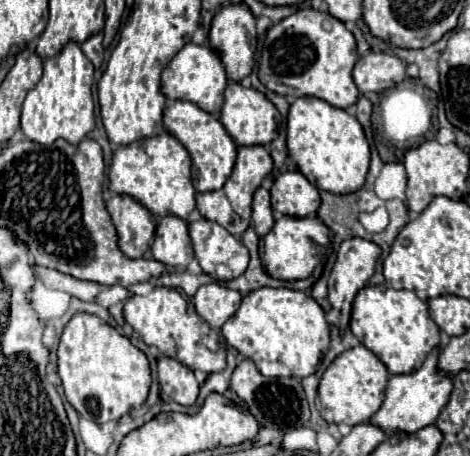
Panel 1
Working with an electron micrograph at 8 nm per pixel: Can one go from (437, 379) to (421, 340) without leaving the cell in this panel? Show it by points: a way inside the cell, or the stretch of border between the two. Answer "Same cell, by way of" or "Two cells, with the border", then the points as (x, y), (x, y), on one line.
Two cells, with the border (390, 375), (407, 375), (421, 369), (429, 354), (440, 345)

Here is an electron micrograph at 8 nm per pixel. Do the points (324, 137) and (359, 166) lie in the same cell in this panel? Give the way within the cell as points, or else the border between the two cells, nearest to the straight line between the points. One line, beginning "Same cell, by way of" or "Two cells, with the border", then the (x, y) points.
Same cell, by way of (337, 149), (360, 156)

